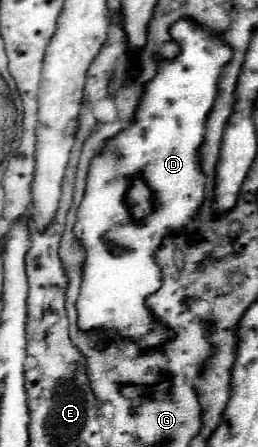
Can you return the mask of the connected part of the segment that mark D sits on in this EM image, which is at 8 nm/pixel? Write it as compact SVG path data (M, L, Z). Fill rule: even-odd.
M191 19L177 21L171 27L171 37L181 43L181 53L171 61L159 63L155 79L151 79L151 83L147 83L145 87L145 95L139 103L139 111L135 113L135 123L131 123L125 131L113 137L103 147L103 153L91 161L87 189L85 189L85 197L81 201L81 207L77 213L77 225L75 225L77 239L81 239L83 245L87 247L87 257L83 265L83 283L77 299L79 327L81 329L95 329L95 327L117 329L123 337L135 339L141 347L157 347L171 335L167 327L153 321L149 309L145 307L145 297L155 293L161 287L161 273L153 259L153 253L159 247L163 235L191 225L199 205L203 203L205 175L197 159L197 149L203 143L203 123L217 93L217 79L219 79L221 67L231 59L231 49L223 41L213 39L211 33L207 33ZM129 175L143 175L149 187L155 191L155 213L149 215L143 223L133 223L129 219L129 213L123 201L125 189L129 187ZM105 241L113 241L125 253L121 253L119 257L111 255L105 247Z

